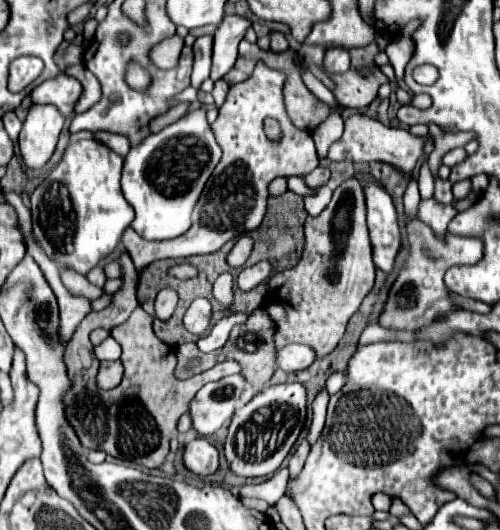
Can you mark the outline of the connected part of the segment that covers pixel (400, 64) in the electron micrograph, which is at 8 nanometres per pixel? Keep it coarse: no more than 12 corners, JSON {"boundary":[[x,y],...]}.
{"boundary":[[400,37],[386,47],[396,79],[402,83],[414,53],[412,39]]}

